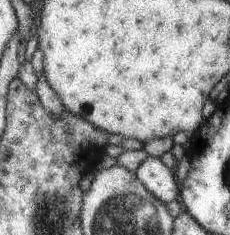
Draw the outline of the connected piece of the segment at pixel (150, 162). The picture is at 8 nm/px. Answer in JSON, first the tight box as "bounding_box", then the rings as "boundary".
{"bounding_box":[134,155,180,203],"boundary":[[[147,155],[134,174],[151,195],[161,202],[169,203],[179,199],[180,186],[175,178],[174,169],[167,168],[159,159]]]}

